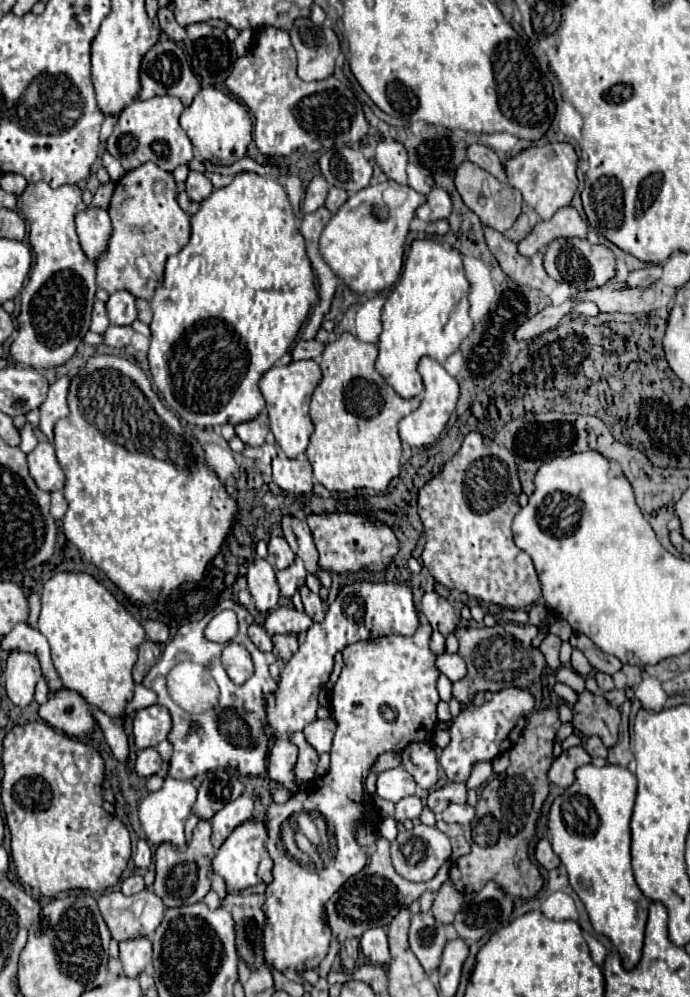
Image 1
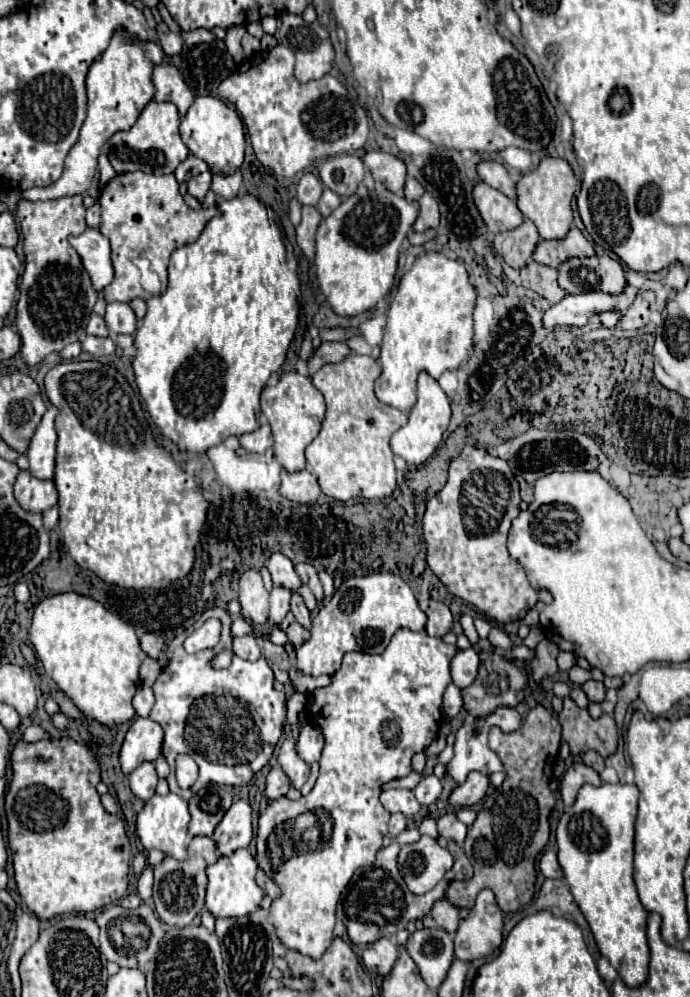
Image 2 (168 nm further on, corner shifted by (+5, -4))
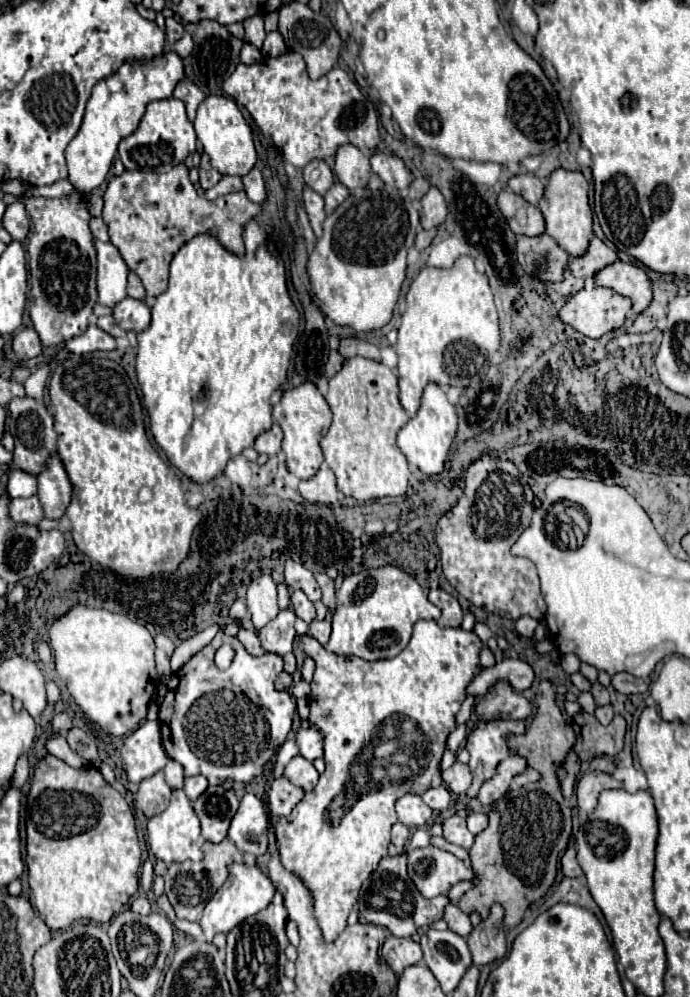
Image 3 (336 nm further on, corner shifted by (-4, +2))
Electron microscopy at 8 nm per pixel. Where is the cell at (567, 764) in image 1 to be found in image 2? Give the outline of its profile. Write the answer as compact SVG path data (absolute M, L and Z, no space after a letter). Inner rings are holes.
M576 763L564 773L562 783L560 783L560 795L562 795L562 801L564 801L566 807L572 807L572 803L576 801L578 789L584 783L590 783L590 785L598 787L602 783L602 779L592 767L586 767L584 763Z

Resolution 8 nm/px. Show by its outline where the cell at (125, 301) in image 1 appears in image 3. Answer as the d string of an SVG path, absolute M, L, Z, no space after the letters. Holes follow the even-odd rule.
M125 297L121 303L113 307L113 317L121 329L125 331L131 329L135 333L141 333L151 321L151 311L143 301Z

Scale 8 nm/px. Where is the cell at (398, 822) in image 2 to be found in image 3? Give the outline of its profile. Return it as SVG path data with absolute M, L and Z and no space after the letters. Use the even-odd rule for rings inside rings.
M397 821L397 823L393 825L393 829L391 829L391 843L397 845L397 849L401 851L401 849L407 845L407 841L409 841L409 833L411 833L409 827Z

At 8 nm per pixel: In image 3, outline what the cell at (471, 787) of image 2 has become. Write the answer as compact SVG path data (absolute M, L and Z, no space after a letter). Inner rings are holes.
M511 755L507 757L505 761L501 761L497 767L495 767L495 775L485 781L477 793L477 799L483 803L483 805L491 805L493 801L501 799L507 789L509 789L509 783L511 783L511 777L525 771L527 763L523 757L517 757L517 755Z

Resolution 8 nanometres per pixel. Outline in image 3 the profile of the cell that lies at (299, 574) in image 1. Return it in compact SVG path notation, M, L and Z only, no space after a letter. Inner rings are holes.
M287 607L259 631L259 639L265 651L285 655L293 649L293 639L295 639L293 621L295 621L295 613L291 607Z

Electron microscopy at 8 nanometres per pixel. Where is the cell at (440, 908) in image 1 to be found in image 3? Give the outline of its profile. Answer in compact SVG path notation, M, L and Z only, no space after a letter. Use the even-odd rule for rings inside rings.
M449 903L445 907L445 917L443 919L445 919L445 923L449 925L451 931L455 931L455 933L459 933L463 937L467 937L471 933L471 929L473 929L469 917L457 905L453 905L453 903Z

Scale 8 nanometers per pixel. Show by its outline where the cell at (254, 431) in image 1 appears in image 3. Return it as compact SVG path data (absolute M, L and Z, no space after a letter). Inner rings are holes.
M273 423L271 429L267 429L265 433L261 433L255 443L253 449L257 453L265 453L265 455L277 455L281 451L281 443L283 443L283 431L277 423Z

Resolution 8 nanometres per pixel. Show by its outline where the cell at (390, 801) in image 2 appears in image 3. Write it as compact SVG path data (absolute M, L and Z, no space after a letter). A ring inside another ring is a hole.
M407 793L401 799L397 799L395 807L397 807L399 821L409 825L409 827L425 825L425 823L429 823L429 819L433 815L433 811L425 805L425 801L419 795L413 795L413 793Z

